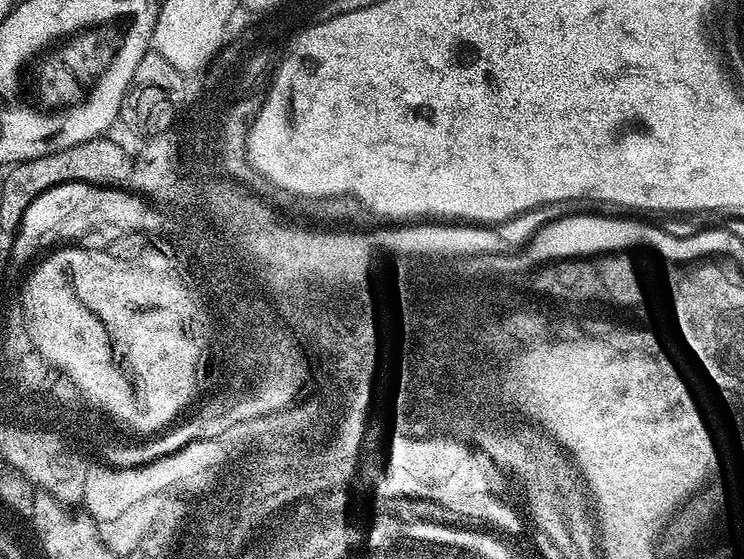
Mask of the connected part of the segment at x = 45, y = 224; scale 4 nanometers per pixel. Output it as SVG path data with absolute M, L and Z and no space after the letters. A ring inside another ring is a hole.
M85 180L84 182L59 183L58 186L51 187L49 188L49 190L43 191L42 194L38 196L38 198L34 198L34 200L30 202L30 206L28 206L26 210L23 212L23 216L20 219L20 224L14 233L14 240L10 246L10 255L8 258L7 269L6 269L7 273L14 274L20 268L24 267L33 258L34 251L40 249L41 247L42 248L45 247L44 249L47 249L47 248L55 247L56 245L59 244L78 242L81 241L81 239L84 238L85 236L91 235L93 232L97 232L105 228L111 228L110 225L114 228L119 228L119 230L122 232L132 232L135 230L136 227L138 227L138 221L134 215L130 214L130 216L128 216L128 214L124 214L124 212L120 212L120 194L116 187L106 187L90 180Z

